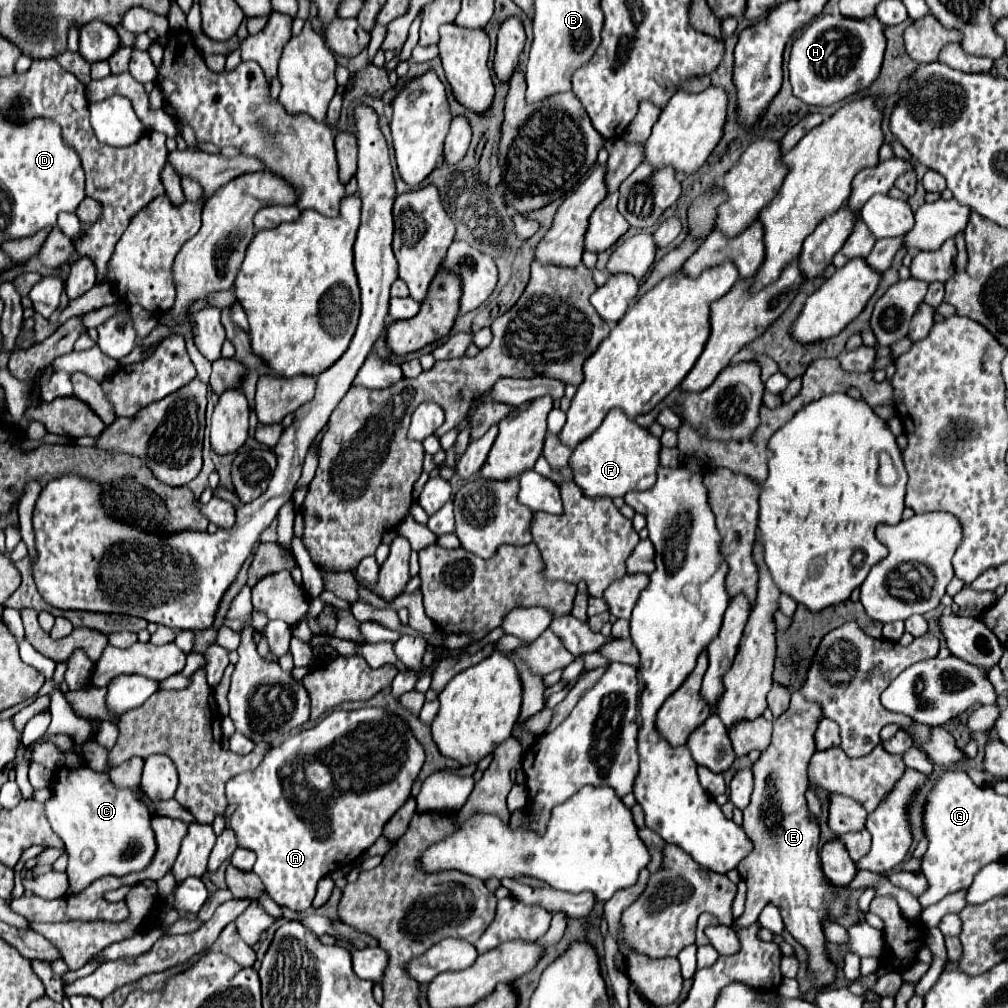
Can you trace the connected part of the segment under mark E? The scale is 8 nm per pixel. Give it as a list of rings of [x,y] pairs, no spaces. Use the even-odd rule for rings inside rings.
[[[793,693],[789,709],[773,721],[771,745],[753,765],[755,789],[751,803],[743,809],[743,829],[753,843],[753,851],[737,865],[737,871],[747,885],[747,901],[743,915],[735,923],[749,927],[755,923],[755,907],[765,907],[767,903],[779,907],[785,929],[809,955],[807,973],[811,989],[803,993],[803,1001],[809,1003],[817,1003],[817,993],[829,987],[837,975],[837,965],[829,959],[825,949],[823,921],[837,921],[849,911],[847,897],[835,895],[821,871],[817,853],[819,823],[805,801],[805,791],[809,787],[807,767],[817,751],[813,735],[821,717],[821,705],[805,699],[801,693]]]

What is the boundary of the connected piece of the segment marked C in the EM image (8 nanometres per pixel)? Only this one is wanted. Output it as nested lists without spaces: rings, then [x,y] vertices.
[[[89,767],[81,769],[61,769],[55,783],[55,797],[45,803],[47,819],[53,827],[53,831],[61,841],[65,843],[65,851],[69,855],[67,865],[67,877],[69,877],[69,891],[79,893],[85,887],[89,887],[95,879],[101,879],[105,875],[123,877],[129,873],[143,871],[155,857],[157,841],[155,833],[151,829],[151,815],[147,807],[139,801],[139,795],[143,795],[141,789],[125,791],[113,787],[107,773],[95,773]]]

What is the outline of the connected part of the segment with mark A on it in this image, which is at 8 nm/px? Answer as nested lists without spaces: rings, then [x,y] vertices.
[[[363,707],[363,709],[357,709],[357,711],[333,711],[331,715],[327,715],[323,721],[319,721],[315,727],[311,729],[305,729],[301,733],[297,733],[295,737],[283,741],[281,745],[277,747],[271,747],[263,761],[259,763],[259,767],[255,771],[247,771],[247,773],[241,773],[241,775],[235,775],[229,779],[227,783],[227,801],[231,805],[235,805],[235,811],[229,819],[229,825],[233,827],[235,831],[235,837],[237,837],[237,847],[243,847],[243,849],[249,849],[255,853],[257,861],[255,861],[255,867],[253,867],[253,873],[263,881],[269,897],[279,905],[279,907],[287,907],[291,911],[305,911],[307,907],[311,907],[313,903],[313,895],[315,895],[315,887],[317,887],[317,881],[325,875],[329,875],[331,871],[335,869],[341,869],[349,863],[353,863],[355,859],[359,859],[379,837],[381,837],[381,831],[385,827],[385,823],[395,815],[395,811],[409,799],[411,795],[411,785],[413,781],[417,779],[421,767],[425,763],[425,751],[423,751],[423,745],[413,737],[409,725],[395,713],[389,713],[387,709],[383,707]]]

